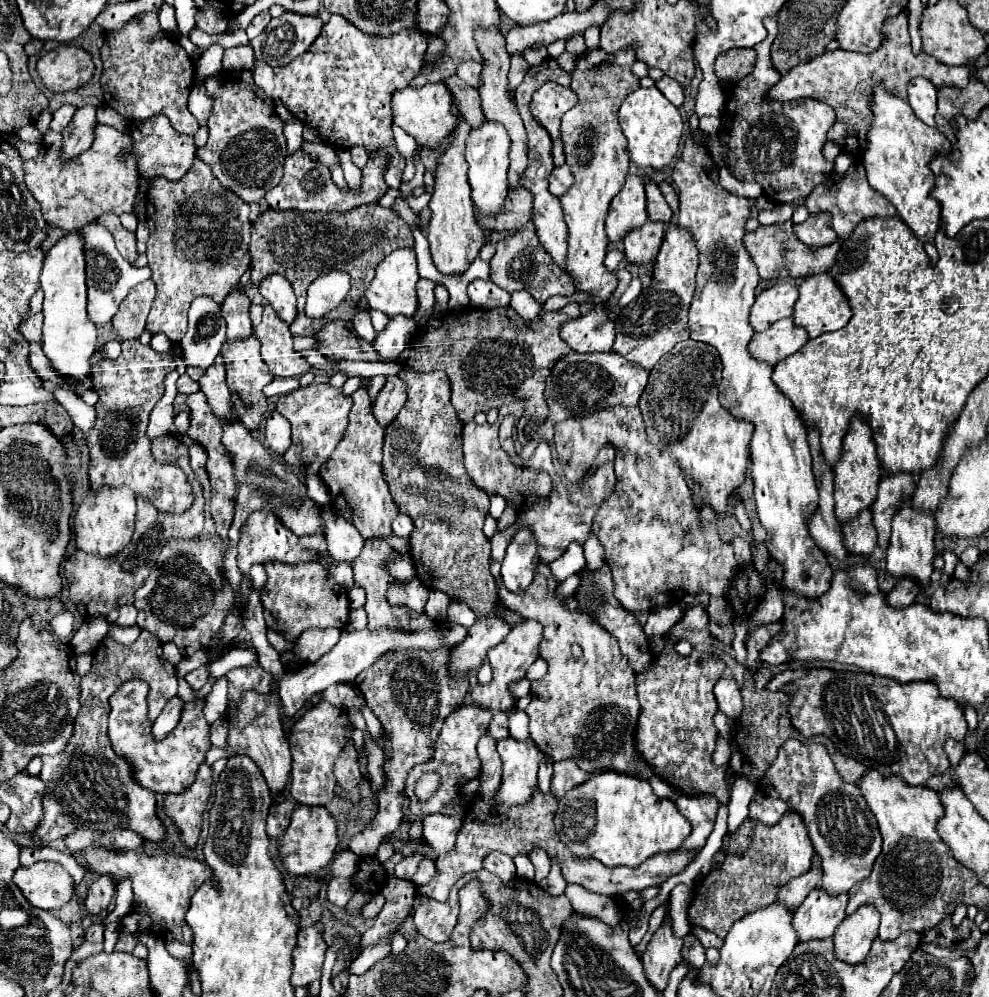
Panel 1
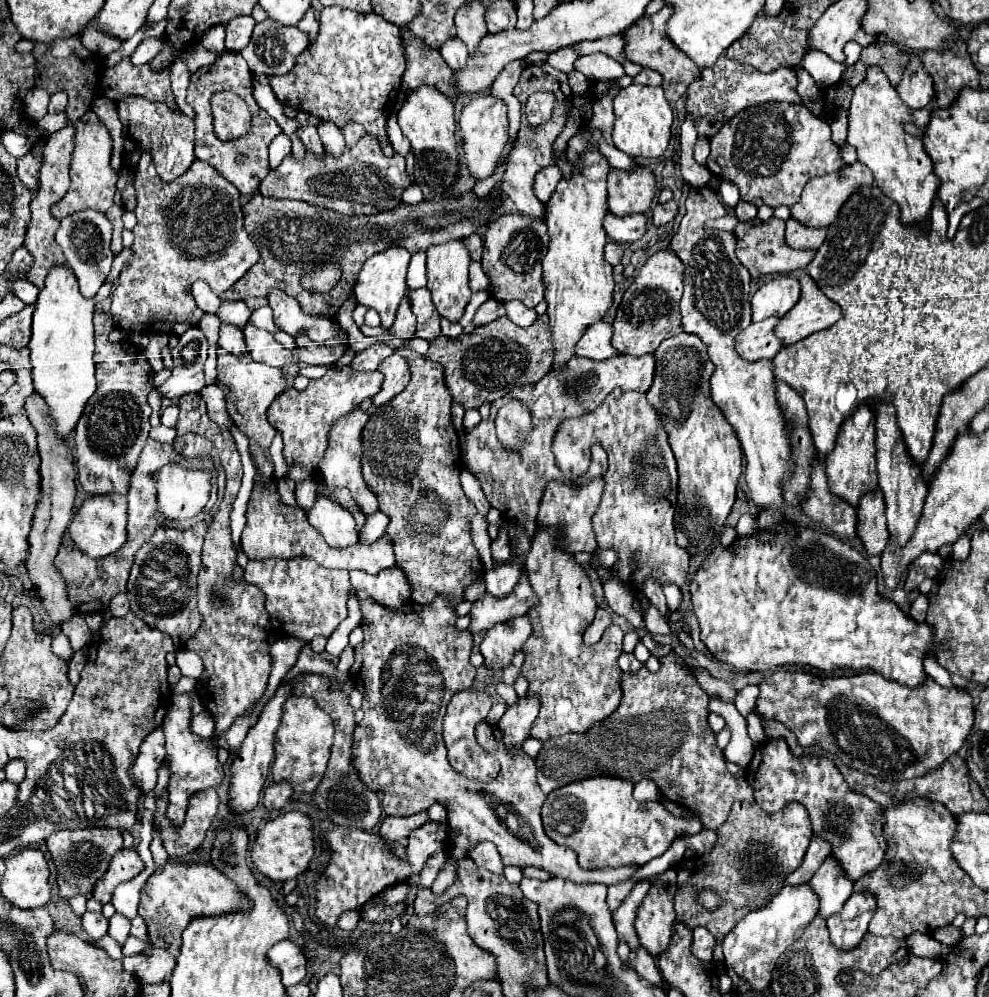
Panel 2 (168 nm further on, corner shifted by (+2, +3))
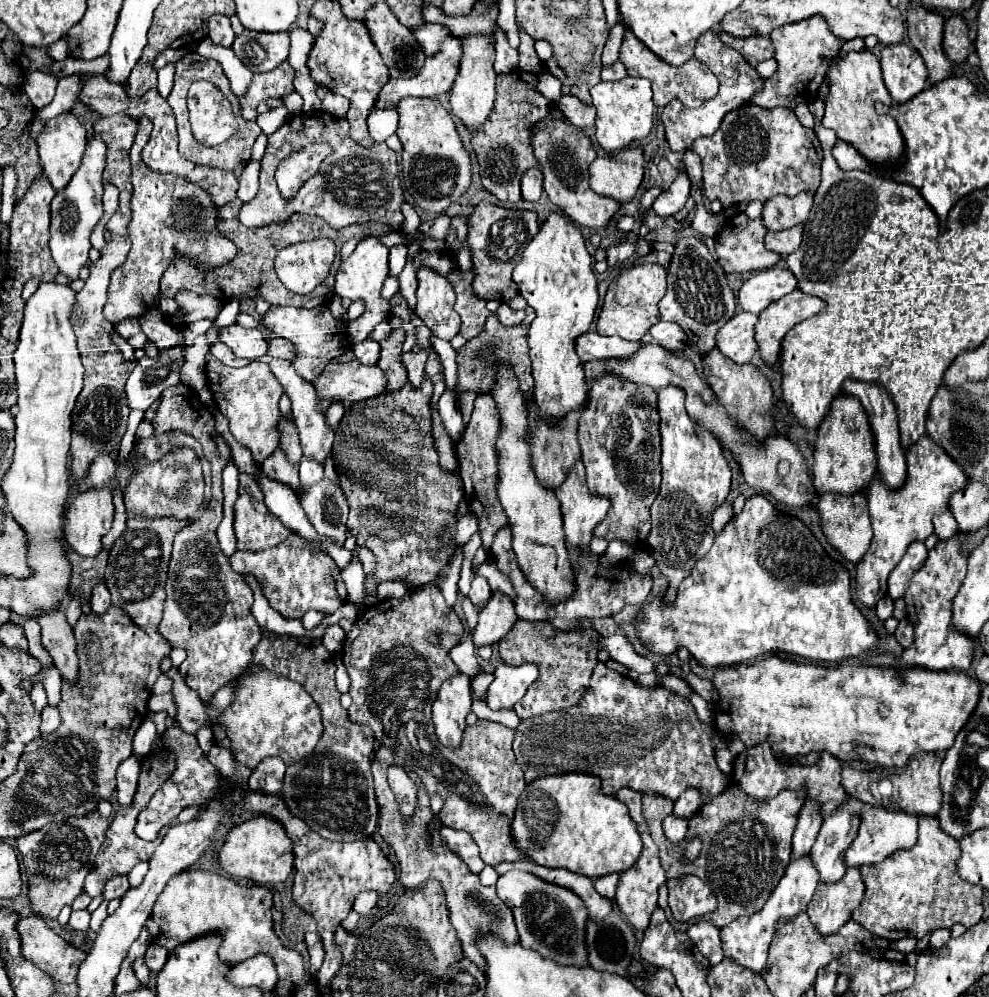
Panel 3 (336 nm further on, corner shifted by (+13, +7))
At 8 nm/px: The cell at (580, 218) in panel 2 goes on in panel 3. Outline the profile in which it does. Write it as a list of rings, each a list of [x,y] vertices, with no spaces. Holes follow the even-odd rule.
[[[561,212],[549,214],[533,242],[525,248],[521,264],[515,266],[513,280],[519,286],[519,294],[537,314],[527,334],[535,378],[535,402],[543,416],[563,418],[587,400],[589,388],[583,362],[575,354],[575,338],[589,330],[599,302],[593,258],[587,252],[581,230],[569,216]]]

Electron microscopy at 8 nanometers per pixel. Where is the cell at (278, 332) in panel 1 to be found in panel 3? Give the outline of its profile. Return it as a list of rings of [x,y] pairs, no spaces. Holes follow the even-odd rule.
[[[231,324],[221,330],[219,340],[223,340],[239,358],[257,360],[267,354],[267,340],[259,330],[247,330],[239,324]]]

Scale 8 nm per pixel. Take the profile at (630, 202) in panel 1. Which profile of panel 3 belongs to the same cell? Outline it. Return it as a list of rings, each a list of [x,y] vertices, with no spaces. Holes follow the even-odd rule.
[[[625,148],[623,152],[595,158],[589,168],[591,190],[617,202],[631,202],[643,180],[645,160],[641,148]]]

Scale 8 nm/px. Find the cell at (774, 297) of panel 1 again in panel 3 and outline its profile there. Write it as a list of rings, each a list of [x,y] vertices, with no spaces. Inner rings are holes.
[[[781,266],[755,272],[739,290],[739,304],[745,312],[761,314],[771,302],[783,298],[797,288],[793,272]]]

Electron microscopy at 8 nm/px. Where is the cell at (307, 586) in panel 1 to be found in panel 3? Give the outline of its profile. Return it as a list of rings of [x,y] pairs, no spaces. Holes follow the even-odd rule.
[[[297,534],[263,552],[237,550],[231,556],[231,568],[241,576],[255,576],[263,596],[283,618],[301,618],[309,610],[333,614],[347,600],[347,588],[337,572],[335,562],[329,556],[313,554],[311,548],[307,548],[307,540]]]

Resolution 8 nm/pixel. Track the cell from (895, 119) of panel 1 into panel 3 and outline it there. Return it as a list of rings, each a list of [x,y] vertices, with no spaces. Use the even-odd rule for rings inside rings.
[[[869,50],[849,52],[843,60],[835,58],[829,64],[827,78],[829,78],[829,96],[825,100],[823,126],[835,130],[839,140],[855,146],[857,152],[861,152],[865,160],[869,160],[879,170],[881,166],[885,166],[885,170],[897,166],[905,154],[903,134],[899,132],[899,126],[891,116],[879,116],[875,112],[875,102],[883,102],[885,106],[893,104],[881,78],[879,58]]]

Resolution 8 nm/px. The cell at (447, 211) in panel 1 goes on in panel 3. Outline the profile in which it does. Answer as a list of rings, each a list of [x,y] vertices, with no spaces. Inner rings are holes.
[[[423,266],[417,272],[417,316],[431,328],[439,338],[451,340],[459,332],[459,314],[453,310],[455,290],[453,284],[439,276],[433,268]]]

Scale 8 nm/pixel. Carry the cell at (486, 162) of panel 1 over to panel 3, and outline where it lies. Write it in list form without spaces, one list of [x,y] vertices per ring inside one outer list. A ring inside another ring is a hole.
[[[465,36],[463,38],[463,58],[461,58],[461,68],[459,68],[459,76],[451,88],[451,96],[449,96],[449,104],[453,114],[465,124],[465,128],[469,130],[469,134],[477,134],[491,110],[493,110],[493,102],[495,102],[495,70],[493,70],[493,58],[495,58],[495,50],[493,50],[495,38],[487,38],[487,36]]]

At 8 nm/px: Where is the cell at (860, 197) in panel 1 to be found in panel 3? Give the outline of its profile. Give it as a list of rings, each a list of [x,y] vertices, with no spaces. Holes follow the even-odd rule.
[[[799,192],[797,196],[775,196],[765,202],[763,222],[769,230],[785,230],[803,224],[813,206],[811,192]]]

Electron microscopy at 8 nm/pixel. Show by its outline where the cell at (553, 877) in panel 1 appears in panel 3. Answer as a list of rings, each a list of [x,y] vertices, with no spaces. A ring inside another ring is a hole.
[[[509,870],[507,874],[499,876],[497,894],[513,910],[523,948],[531,948],[559,966],[577,966],[577,968],[589,966],[587,960],[589,952],[585,942],[585,926],[589,922],[589,912],[583,900],[575,896],[575,892],[545,882],[529,872]]]

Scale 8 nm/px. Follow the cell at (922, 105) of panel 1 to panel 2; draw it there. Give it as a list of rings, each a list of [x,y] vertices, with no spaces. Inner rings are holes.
[[[918,54],[910,56],[910,62],[904,68],[902,80],[896,86],[902,102],[912,108],[912,110],[920,110],[924,106],[928,106],[928,102],[934,96],[934,84],[932,84],[932,76],[926,72],[922,60]]]

